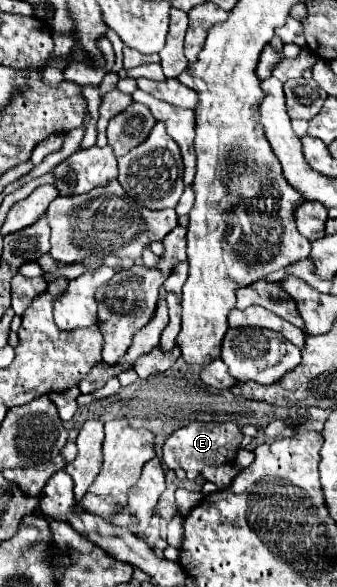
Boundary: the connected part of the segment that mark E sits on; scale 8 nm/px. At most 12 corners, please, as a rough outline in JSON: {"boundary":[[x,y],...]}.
{"boundary":[[189,423],[163,443],[163,463],[187,479],[231,463],[235,423]]}

